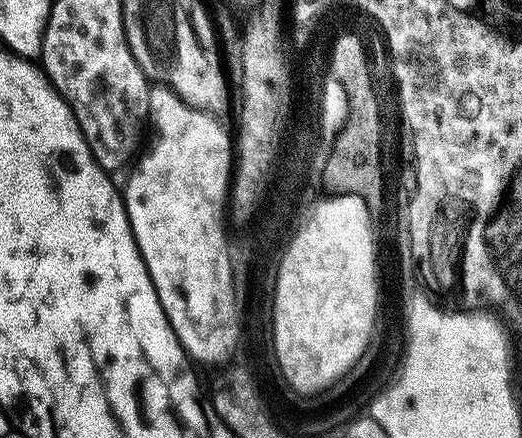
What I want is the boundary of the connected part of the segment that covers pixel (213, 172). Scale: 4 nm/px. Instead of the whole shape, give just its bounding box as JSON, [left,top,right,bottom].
[122,95,236,363]

